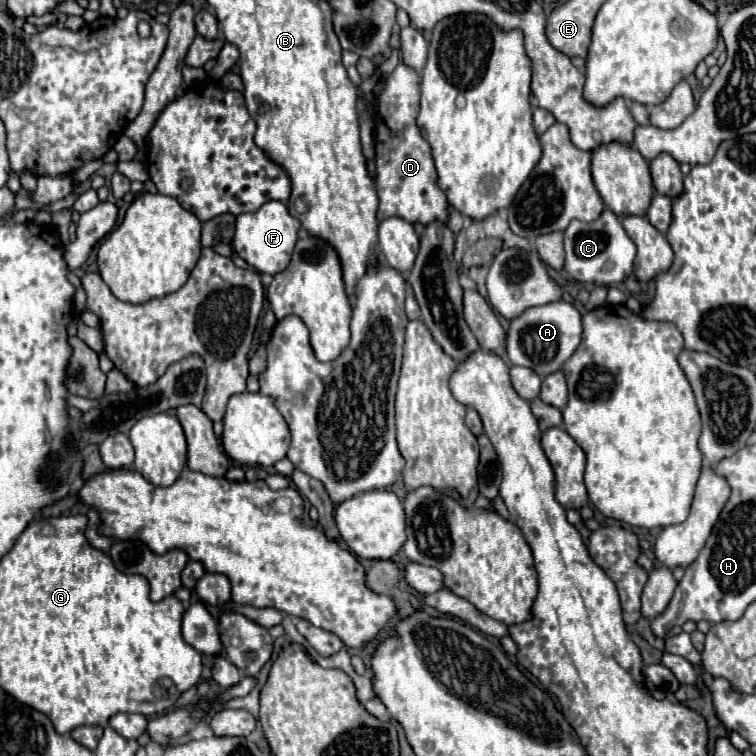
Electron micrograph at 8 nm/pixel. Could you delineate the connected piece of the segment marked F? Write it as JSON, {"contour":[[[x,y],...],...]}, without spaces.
{"contour":[[[268,201],[256,213],[240,213],[236,217],[236,231],[232,245],[236,253],[260,273],[276,275],[284,271],[292,259],[294,245],[298,241],[300,221],[288,213],[288,207],[282,201]]]}

